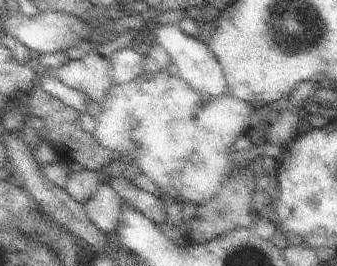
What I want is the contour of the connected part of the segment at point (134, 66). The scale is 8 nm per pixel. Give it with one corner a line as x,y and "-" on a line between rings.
134,47
120,49
112,59
112,69
110,69
112,85
128,85
130,81
138,79
144,73
144,61
146,57
138,53

